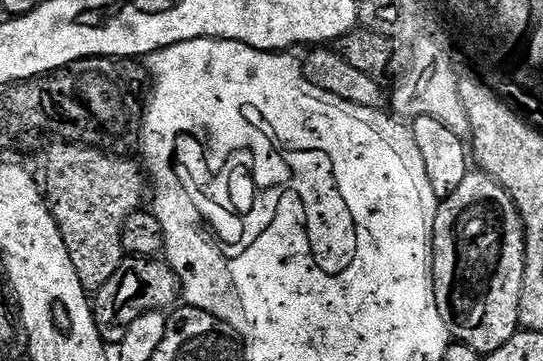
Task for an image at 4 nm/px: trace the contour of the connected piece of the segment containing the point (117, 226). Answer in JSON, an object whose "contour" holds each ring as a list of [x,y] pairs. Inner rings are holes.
{"contour":[[[56,141],[53,144],[53,147],[48,151],[48,172],[45,173],[44,179],[42,175],[42,190],[46,196],[50,213],[62,233],[62,241],[66,241],[66,253],[70,253],[70,261],[74,261],[74,273],[78,273],[78,281],[84,286],[85,291],[94,293],[98,289],[102,289],[102,285],[106,285],[106,281],[110,281],[110,277],[114,277],[114,273],[120,268],[120,264],[126,258],[126,252],[124,250],[124,221],[130,218],[134,212],[141,210],[145,206],[146,175],[142,170],[141,164],[137,160],[137,164],[135,163],[135,158],[109,155],[106,151],[98,151],[95,147],[86,147],[79,143]]]}

